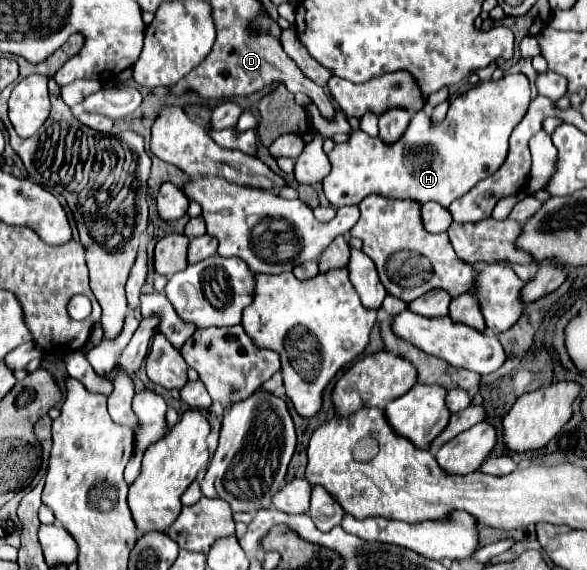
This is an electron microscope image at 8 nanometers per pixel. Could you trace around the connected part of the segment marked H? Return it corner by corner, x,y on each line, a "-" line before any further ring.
503,75
499,81
485,81
471,87
467,93
457,95
451,101
449,113
441,123
431,123
431,117
423,117
423,111
415,113
405,135
397,143
383,143
379,137
369,137
363,131
353,131
349,141
337,143
329,153
331,173
323,179
325,197
333,207
359,205
367,195
379,193
383,197
411,199
417,203
437,201
449,207
457,197
471,191
479,181
493,175
507,157
507,143
511,131
521,123
531,101
531,87
525,75

